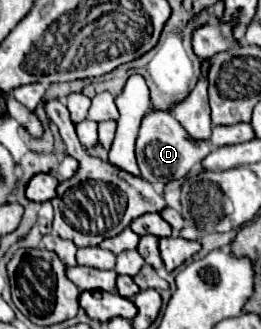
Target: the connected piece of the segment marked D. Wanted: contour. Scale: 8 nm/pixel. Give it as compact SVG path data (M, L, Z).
M150 110L140 126L140 134L136 140L136 160L140 168L140 176L148 182L172 182L184 178L194 164L202 162L208 156L210 148L206 142L190 140L186 130L180 126L180 122L170 114L162 110Z

